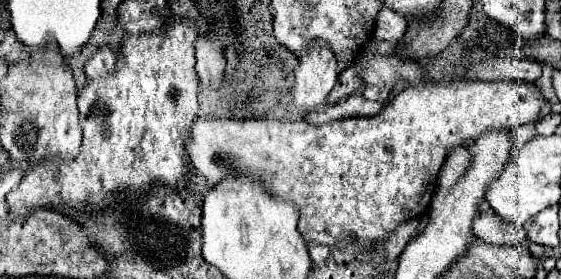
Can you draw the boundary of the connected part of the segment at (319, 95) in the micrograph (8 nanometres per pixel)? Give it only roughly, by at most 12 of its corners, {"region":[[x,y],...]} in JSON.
{"region":[[311,43],[295,67],[293,103],[313,111],[337,83],[327,43]]}

